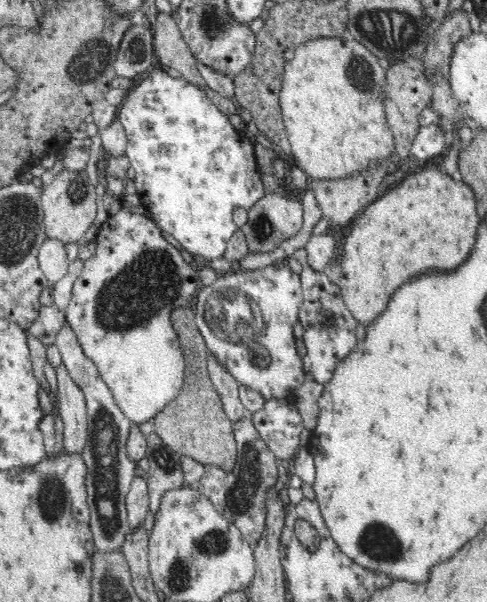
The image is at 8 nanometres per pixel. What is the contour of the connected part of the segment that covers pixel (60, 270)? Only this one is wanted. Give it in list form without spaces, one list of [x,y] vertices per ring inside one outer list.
[[[47,236],[45,242],[39,246],[38,263],[51,285],[55,285],[59,280],[62,280],[68,272],[70,261],[67,259],[64,245],[60,240]]]

